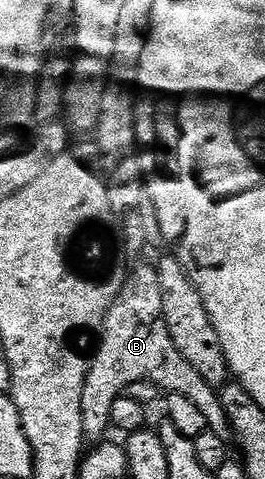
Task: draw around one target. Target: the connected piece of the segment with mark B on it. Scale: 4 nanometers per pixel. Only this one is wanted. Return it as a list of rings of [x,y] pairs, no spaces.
[[[152,263],[141,264],[134,272],[132,269],[126,275],[124,286],[119,290],[113,305],[107,310],[107,318],[99,333],[97,350],[91,357],[87,382],[83,382],[83,434],[86,441],[100,441],[104,437],[101,435],[107,430],[110,431],[112,406],[115,400],[126,395],[129,387],[135,382],[151,382],[166,393],[183,394],[183,398],[188,398],[203,413],[210,432],[214,432],[218,438],[223,438],[226,442],[233,440],[233,427],[229,424],[227,410],[223,410],[218,389],[207,386],[201,375],[191,370],[187,358],[183,358],[183,354],[175,350],[175,342],[171,342],[171,334],[163,318],[163,293],[159,291],[159,274]]]

